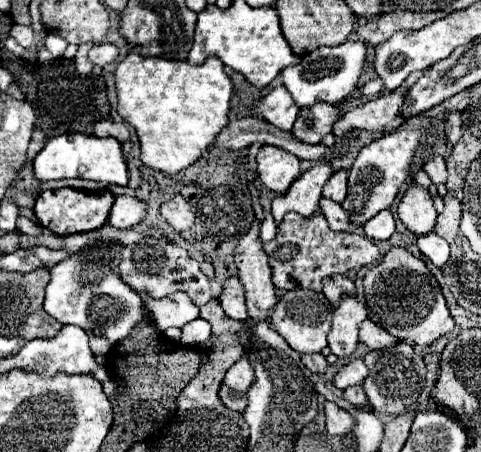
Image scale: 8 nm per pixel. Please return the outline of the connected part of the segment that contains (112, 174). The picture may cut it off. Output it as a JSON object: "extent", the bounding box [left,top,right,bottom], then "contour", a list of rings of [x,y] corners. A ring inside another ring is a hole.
{"extent":[34,134,128,184],"contour":[[[62,134],[50,138],[46,146],[34,158],[34,174],[38,180],[62,180],[62,178],[84,178],[106,184],[128,184],[128,166],[122,154],[122,146],[116,138],[98,138],[88,134]]]}

